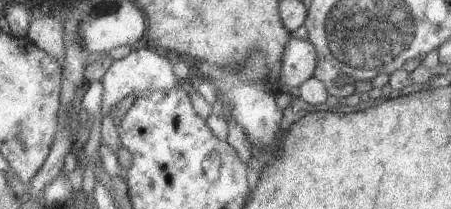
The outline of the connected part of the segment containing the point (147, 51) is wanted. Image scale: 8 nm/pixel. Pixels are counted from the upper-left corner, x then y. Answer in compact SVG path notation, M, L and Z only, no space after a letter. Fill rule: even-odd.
M151 46L134 50L126 58L115 60L103 77L104 86L102 118L127 95L140 94L142 91L170 91L180 88L180 79L176 77L173 64L164 56L158 56Z

